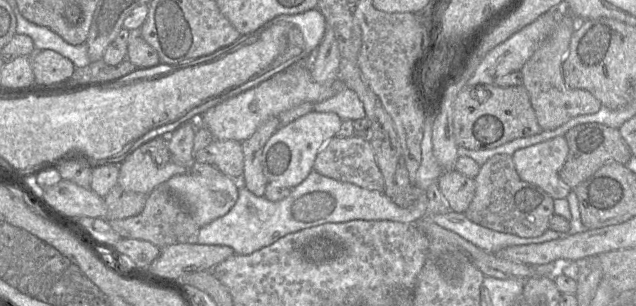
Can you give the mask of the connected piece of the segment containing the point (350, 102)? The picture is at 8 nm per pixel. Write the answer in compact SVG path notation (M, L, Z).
M348 88L324 101L314 103L313 111L334 112L342 120L357 120L366 117L363 103L357 94Z

